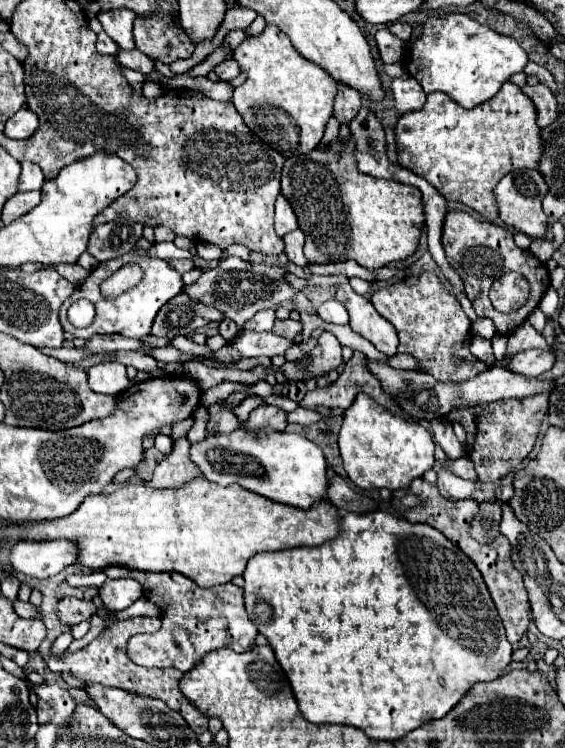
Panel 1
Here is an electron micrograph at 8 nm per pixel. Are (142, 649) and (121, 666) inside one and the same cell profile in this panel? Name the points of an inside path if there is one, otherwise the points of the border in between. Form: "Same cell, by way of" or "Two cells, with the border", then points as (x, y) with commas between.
Two cells, with the border (161, 617), (161, 628), (157, 632), (139, 633), (138, 635), (133, 635), (128, 640), (128, 658), (138, 666), (165, 669), (177, 668), (183, 673)

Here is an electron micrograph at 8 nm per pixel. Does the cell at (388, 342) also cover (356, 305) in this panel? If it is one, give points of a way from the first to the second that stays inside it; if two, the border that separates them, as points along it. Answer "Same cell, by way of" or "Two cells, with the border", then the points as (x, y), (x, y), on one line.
Same cell, by way of (373, 324)

